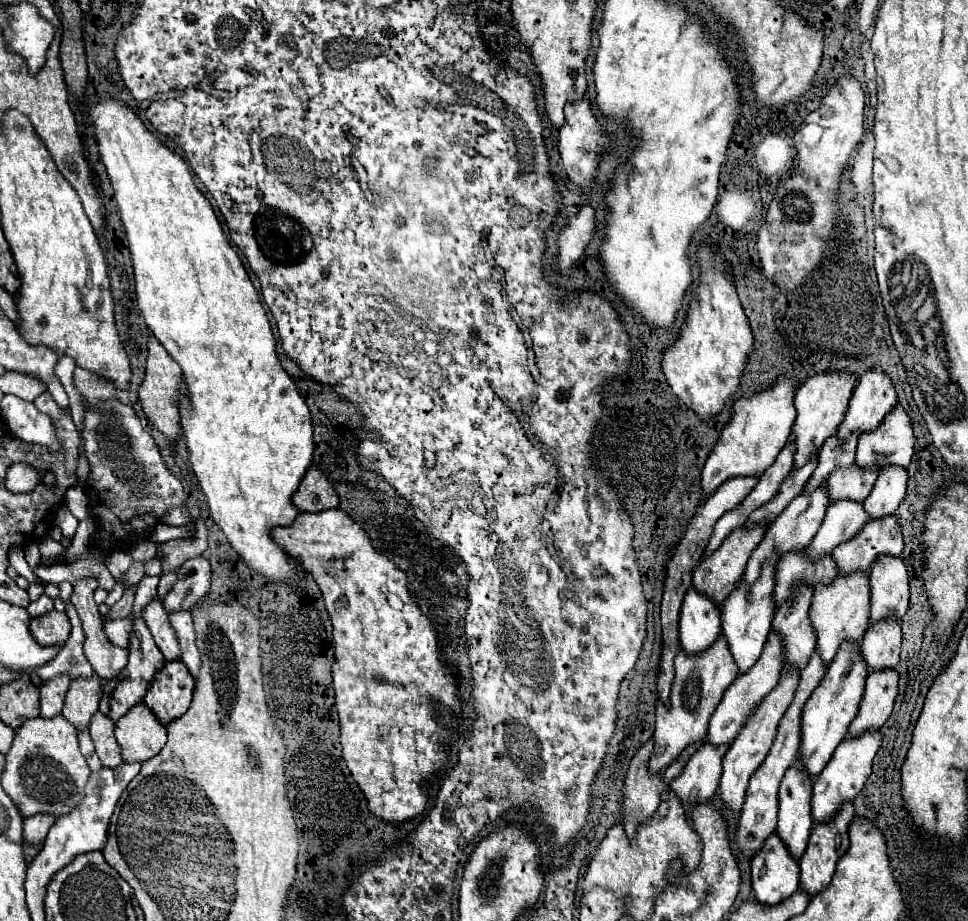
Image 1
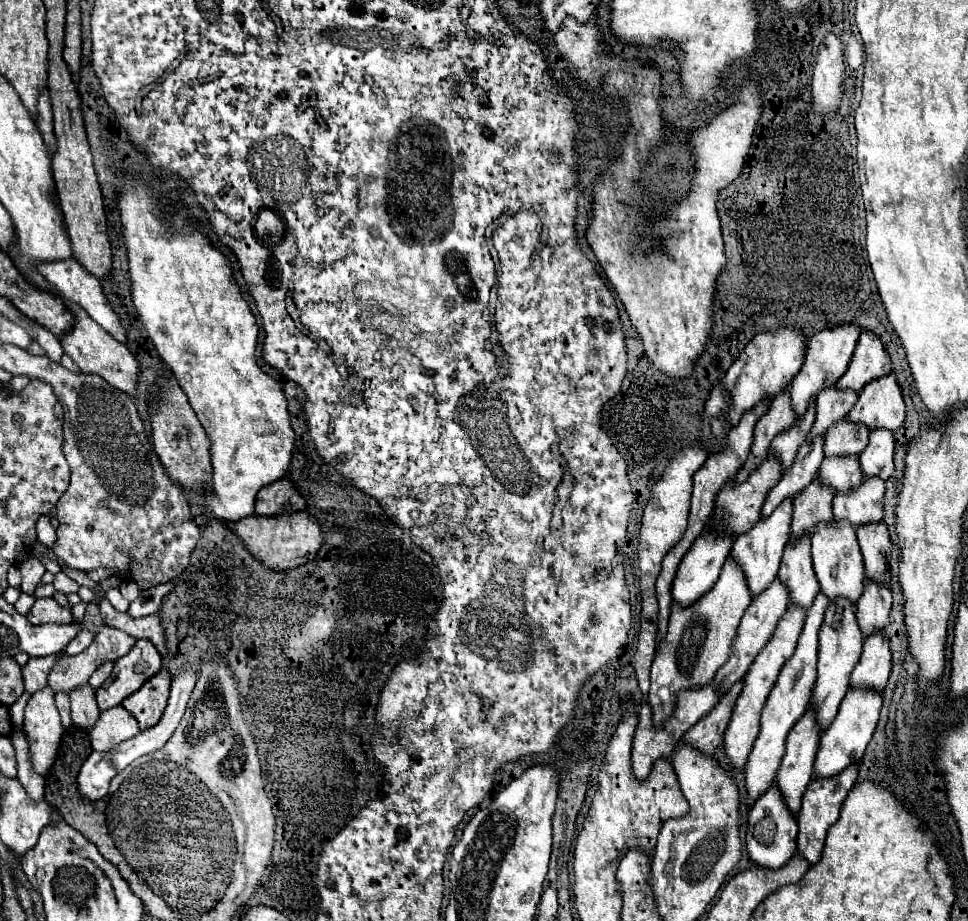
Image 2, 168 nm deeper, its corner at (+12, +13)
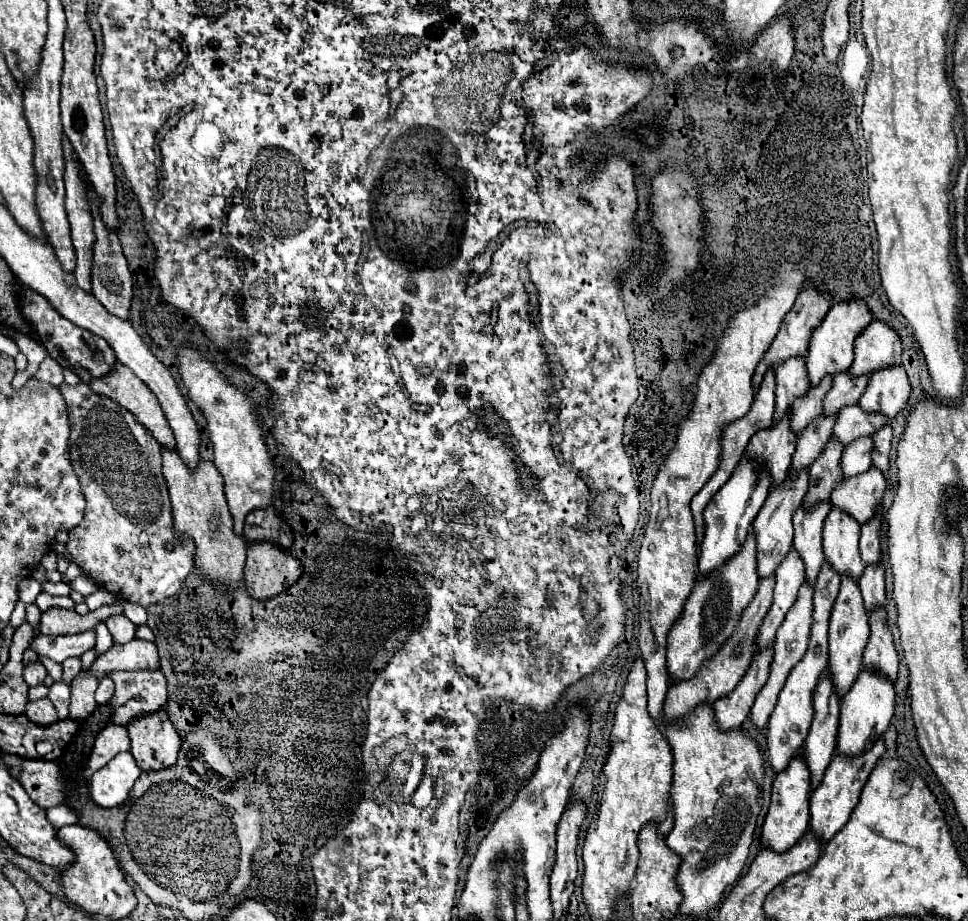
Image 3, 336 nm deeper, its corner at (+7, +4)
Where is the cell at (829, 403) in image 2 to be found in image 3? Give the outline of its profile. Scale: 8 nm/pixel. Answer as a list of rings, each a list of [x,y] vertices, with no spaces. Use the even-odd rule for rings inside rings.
[[[848,371],[834,373],[834,385],[824,397],[824,413],[838,413],[846,405],[856,405],[868,383],[868,375],[852,377]]]

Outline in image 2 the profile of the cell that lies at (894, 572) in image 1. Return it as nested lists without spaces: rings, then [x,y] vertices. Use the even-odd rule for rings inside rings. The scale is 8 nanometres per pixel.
[[[869,524],[857,530],[857,540],[861,546],[865,576],[885,588],[891,588],[891,572],[889,572],[889,554],[891,554],[891,538],[887,526]]]

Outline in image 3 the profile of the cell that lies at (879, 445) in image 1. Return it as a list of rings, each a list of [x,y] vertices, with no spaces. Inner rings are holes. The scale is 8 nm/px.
[[[890,365],[870,375],[870,383],[860,399],[864,411],[878,411],[894,419],[908,403],[910,381],[904,365]]]

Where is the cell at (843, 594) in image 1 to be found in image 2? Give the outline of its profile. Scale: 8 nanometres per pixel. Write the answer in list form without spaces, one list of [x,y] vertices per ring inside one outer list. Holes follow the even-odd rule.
[[[829,522],[829,528],[821,528],[817,536],[811,536],[811,542],[813,542],[813,568],[817,574],[817,582],[821,586],[821,594],[825,594],[831,604],[837,598],[847,598],[851,604],[857,604],[865,588],[865,570],[855,528],[849,528],[849,524],[833,528],[833,522]]]

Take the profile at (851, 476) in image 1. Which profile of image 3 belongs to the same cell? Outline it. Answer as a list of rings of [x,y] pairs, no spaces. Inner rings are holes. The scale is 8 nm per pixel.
[[[850,405],[838,413],[834,425],[834,435],[842,445],[848,445],[856,437],[874,435],[882,425],[888,425],[890,419],[882,413],[866,413],[860,405]]]

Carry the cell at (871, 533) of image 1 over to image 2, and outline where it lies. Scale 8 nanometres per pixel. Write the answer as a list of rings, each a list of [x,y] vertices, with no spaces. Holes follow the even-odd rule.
[[[881,478],[863,480],[857,490],[833,498],[833,520],[847,520],[855,528],[883,522],[883,494],[885,482]]]

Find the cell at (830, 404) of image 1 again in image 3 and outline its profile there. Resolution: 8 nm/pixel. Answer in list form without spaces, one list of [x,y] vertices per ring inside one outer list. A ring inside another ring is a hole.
[[[848,299],[830,307],[826,317],[820,321],[818,329],[814,329],[810,335],[810,347],[806,355],[810,385],[818,385],[818,381],[824,375],[834,375],[834,373],[850,369],[854,359],[854,339],[864,331],[864,327],[870,321],[872,321],[872,313],[862,299]]]

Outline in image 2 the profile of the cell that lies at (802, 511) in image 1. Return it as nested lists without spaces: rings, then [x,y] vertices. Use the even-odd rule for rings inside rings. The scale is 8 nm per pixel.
[[[823,436],[813,440],[813,442],[807,442],[805,446],[801,446],[801,452],[797,454],[797,460],[793,462],[793,468],[789,468],[789,474],[781,476],[777,486],[773,486],[771,492],[767,494],[767,500],[761,508],[761,518],[769,516],[783,500],[795,498],[797,494],[801,494],[815,480],[823,458],[825,458]]]

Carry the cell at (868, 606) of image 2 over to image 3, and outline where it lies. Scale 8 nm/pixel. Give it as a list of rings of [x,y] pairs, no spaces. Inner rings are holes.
[[[866,565],[862,577],[858,577],[858,587],[864,597],[864,605],[868,611],[886,605],[886,591],[884,591],[884,565]]]

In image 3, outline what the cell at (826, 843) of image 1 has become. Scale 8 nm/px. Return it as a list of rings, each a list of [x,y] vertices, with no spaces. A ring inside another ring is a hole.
[[[878,737],[878,741],[874,741],[874,747],[868,749],[866,753],[860,753],[858,757],[846,757],[846,755],[834,755],[828,769],[824,771],[824,779],[822,783],[812,791],[812,797],[810,797],[810,829],[820,835],[822,841],[828,841],[834,837],[834,833],[838,833],[852,809],[856,807],[858,799],[860,799],[860,791],[862,787],[866,785],[874,765],[878,763],[878,759],[884,755],[884,739]]]

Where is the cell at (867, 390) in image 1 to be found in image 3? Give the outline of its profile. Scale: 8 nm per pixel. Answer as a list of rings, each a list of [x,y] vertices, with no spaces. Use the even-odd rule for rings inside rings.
[[[872,319],[870,325],[854,341],[854,363],[850,365],[852,375],[868,375],[876,369],[900,363],[900,337],[884,321]]]

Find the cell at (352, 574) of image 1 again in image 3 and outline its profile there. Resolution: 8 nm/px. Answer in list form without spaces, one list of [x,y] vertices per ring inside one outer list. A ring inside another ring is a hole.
[[[250,543],[244,567],[246,591],[252,599],[266,601],[286,591],[302,575],[302,565],[272,543]]]

